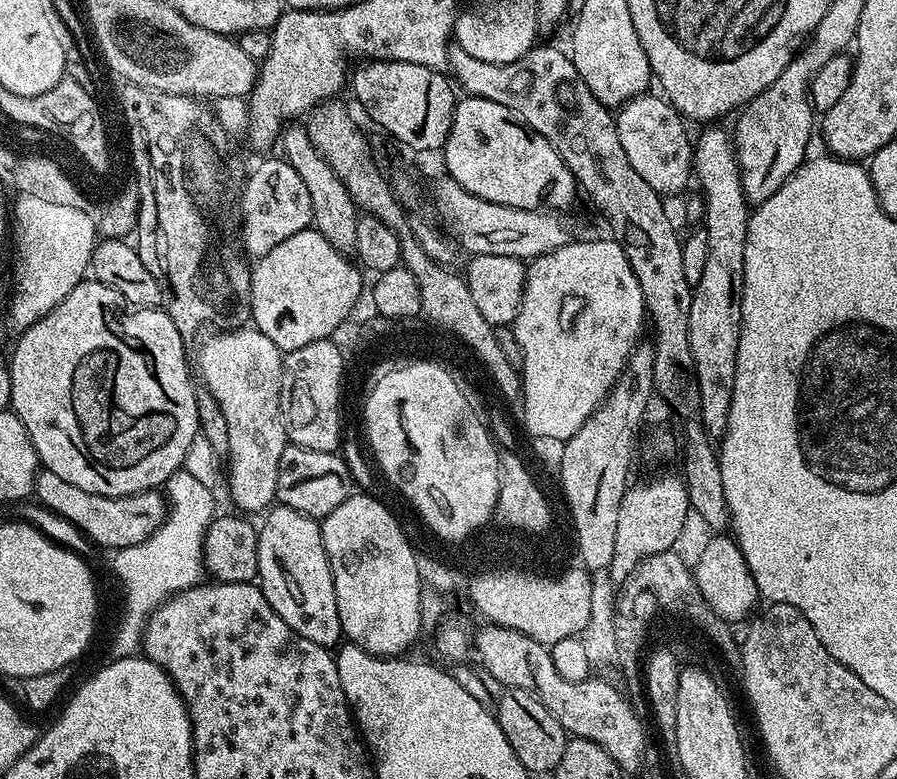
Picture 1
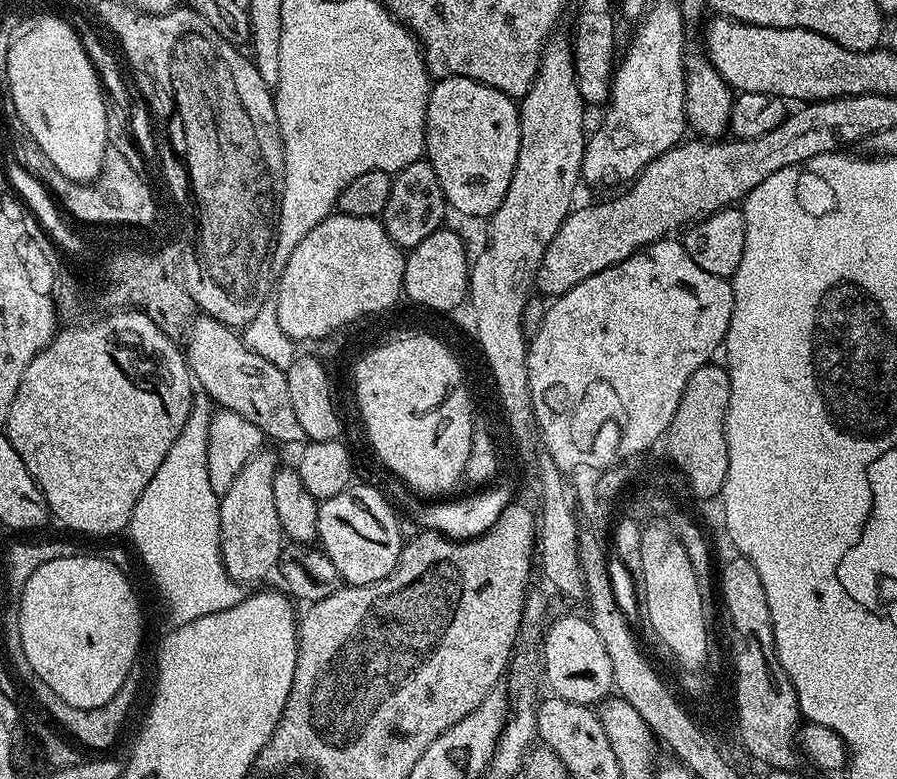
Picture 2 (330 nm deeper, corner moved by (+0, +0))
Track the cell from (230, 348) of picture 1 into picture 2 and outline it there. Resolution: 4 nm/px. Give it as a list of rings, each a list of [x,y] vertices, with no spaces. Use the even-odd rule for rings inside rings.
[[[267,450],[255,452],[230,484],[230,488],[220,496],[220,553],[226,574],[241,586],[256,584],[268,575],[273,575],[279,562],[279,554],[286,545],[282,522],[278,522],[278,509],[274,507],[274,474],[278,467],[276,456]]]

